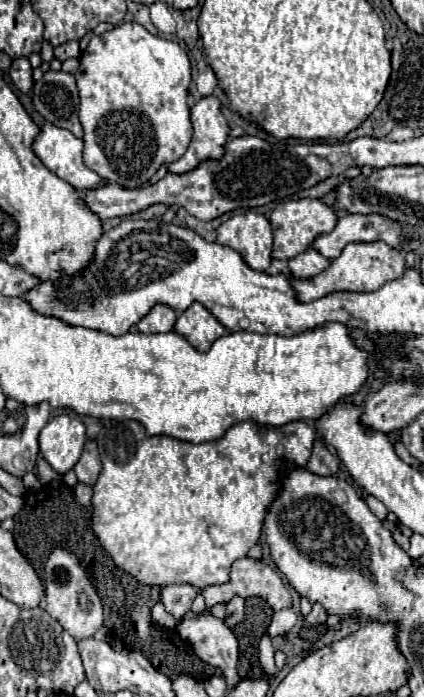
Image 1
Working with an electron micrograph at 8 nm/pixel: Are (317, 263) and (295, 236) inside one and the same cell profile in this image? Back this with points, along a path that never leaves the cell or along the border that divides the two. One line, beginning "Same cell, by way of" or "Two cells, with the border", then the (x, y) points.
Two cells, with the border (288, 261), (291, 260), (291, 258), (294, 258), (295, 256), (301, 254), (301, 252), (305, 252), (305, 250), (308, 250), (311, 247)

